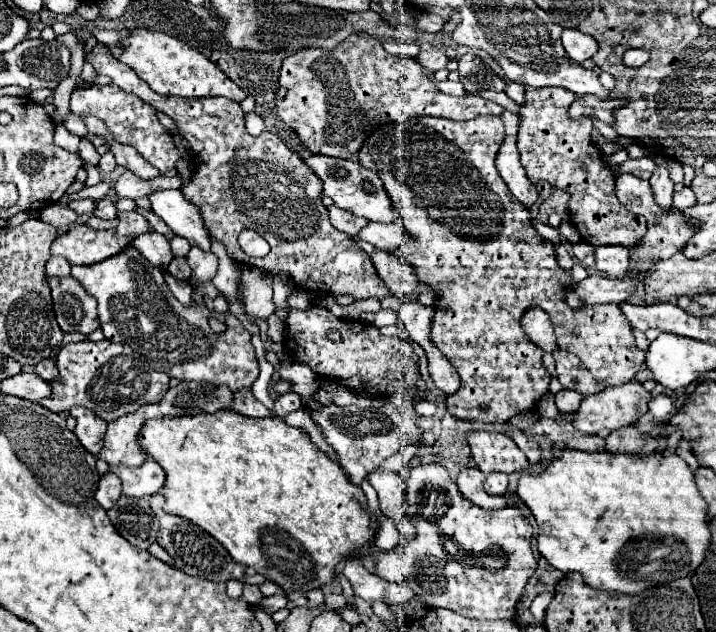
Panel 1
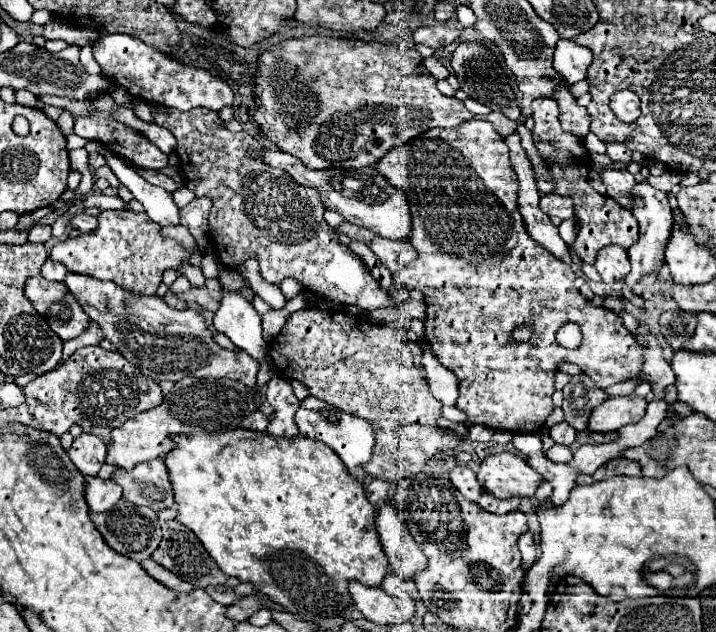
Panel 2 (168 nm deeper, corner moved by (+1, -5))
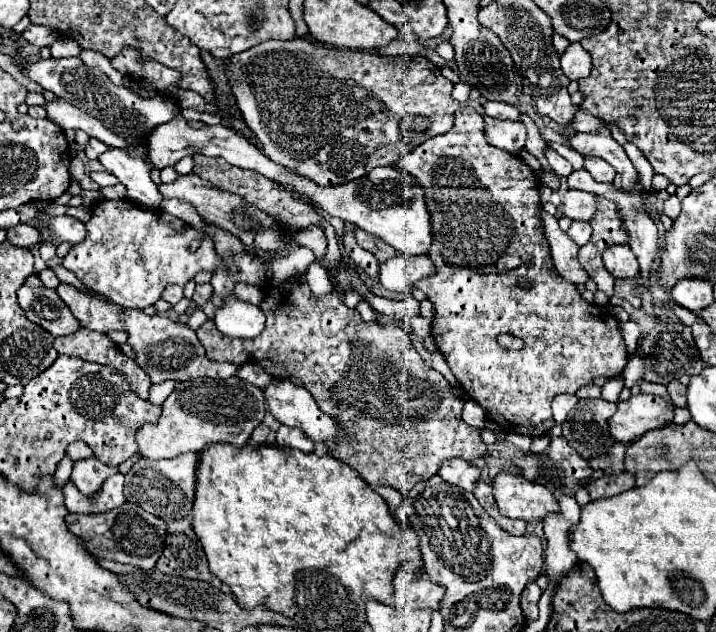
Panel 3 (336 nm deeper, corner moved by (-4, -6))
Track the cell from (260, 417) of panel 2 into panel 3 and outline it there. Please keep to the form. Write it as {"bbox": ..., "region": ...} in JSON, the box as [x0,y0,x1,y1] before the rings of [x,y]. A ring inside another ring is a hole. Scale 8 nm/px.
{"bbox":[250,424,276,446],"region":[[[262,424],[262,426],[256,426],[254,428],[254,432],[252,432],[252,438],[250,438],[252,442],[256,442],[256,444],[266,444],[266,446],[272,446],[274,444],[274,440],[276,440],[276,432],[272,432],[266,424]]]}

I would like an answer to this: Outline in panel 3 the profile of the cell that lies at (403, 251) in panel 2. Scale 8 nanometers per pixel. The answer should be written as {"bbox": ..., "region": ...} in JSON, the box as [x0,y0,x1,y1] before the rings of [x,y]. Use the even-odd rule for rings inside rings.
{"bbox":[378,254,436,294],"region":[[[398,254],[396,258],[390,258],[388,262],[382,264],[378,278],[386,290],[410,294],[418,280],[434,274],[436,274],[436,266],[428,256],[410,258],[410,256]]]}

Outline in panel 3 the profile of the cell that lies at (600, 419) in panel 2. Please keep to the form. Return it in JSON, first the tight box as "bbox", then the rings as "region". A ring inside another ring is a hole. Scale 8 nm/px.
{"bbox":[610,394,674,444],"region":[[[638,394],[630,396],[626,402],[618,402],[616,414],[610,418],[610,432],[618,442],[630,444],[644,432],[668,426],[672,420],[674,404],[668,396]]]}

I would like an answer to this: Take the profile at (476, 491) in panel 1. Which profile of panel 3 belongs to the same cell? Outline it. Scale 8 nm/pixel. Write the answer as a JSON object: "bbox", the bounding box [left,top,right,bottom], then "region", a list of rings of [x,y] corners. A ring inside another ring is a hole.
{"bbox":[438,458,480,490],"region":[[[450,458],[440,464],[438,476],[452,486],[458,486],[464,490],[474,490],[476,480],[480,478],[480,470],[462,458]]]}

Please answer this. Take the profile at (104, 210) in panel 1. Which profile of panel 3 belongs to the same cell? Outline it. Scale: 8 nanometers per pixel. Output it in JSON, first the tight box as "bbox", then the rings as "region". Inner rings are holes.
{"bbox":[36,214,86,246],"region":[[[66,214],[54,216],[50,222],[46,220],[44,224],[36,226],[38,232],[42,234],[42,244],[54,244],[60,246],[62,242],[70,242],[72,246],[82,242],[86,236],[86,228],[82,222],[78,222],[76,218],[70,218]]]}

